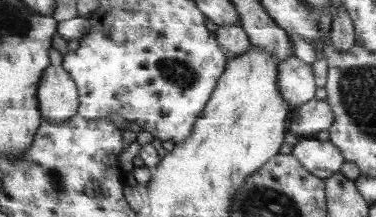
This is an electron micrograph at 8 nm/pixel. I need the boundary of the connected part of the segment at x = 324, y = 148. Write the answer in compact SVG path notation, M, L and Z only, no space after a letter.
M316 137L300 139L298 145L294 146L292 154L308 171L320 176L320 179L340 172L346 162L342 150L335 143L330 140L319 141Z

